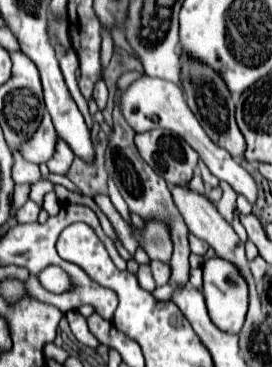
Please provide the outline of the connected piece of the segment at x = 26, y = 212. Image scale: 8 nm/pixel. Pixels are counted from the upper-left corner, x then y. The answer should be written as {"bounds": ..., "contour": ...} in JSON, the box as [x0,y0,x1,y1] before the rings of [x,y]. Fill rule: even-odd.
{"bounds":[16,200,40,224],"contour":[[[28,200],[18,212],[16,212],[16,220],[20,224],[26,224],[26,222],[36,222],[38,218],[38,212],[40,212],[40,204],[36,204],[34,200]]]}

